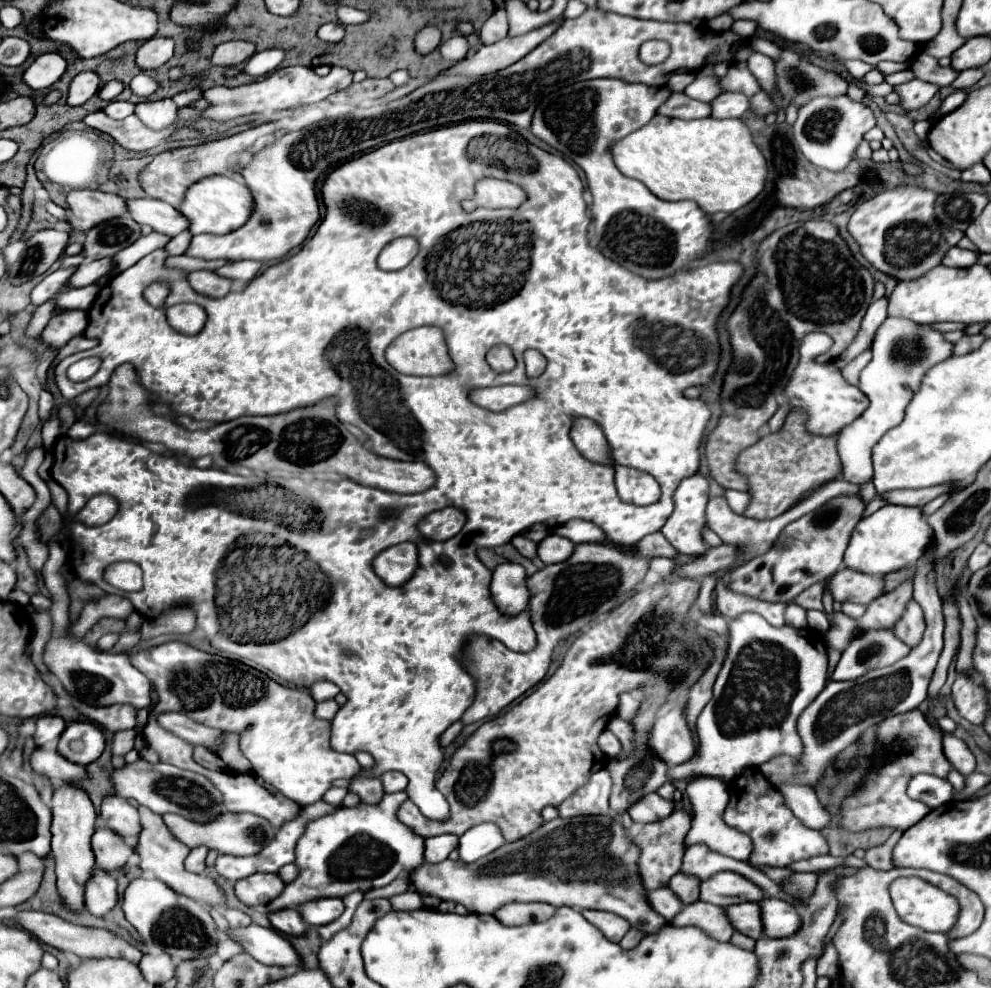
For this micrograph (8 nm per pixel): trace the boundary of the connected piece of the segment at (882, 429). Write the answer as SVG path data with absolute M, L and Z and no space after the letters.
M887 317L887 321L877 329L875 341L871 345L873 359L859 375L859 385L857 385L871 403L858 421L853 421L837 435L837 453L843 463L845 481L865 483L873 477L873 463L871 463L873 447L889 429L893 429L903 421L905 407L909 405L915 389L919 389L925 371L949 359L951 347L953 345L947 343L939 331L933 331L929 327L899 317Z

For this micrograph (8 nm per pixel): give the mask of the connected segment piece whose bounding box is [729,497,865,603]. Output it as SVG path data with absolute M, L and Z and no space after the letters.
M835 497L835 501L827 501L827 505L823 505L823 509L815 509L815 513L807 513L807 515L799 517L797 521L793 521L791 525L787 525L783 529L783 533L777 537L775 545L765 555L755 557L755 561L749 561L749 563L733 569L729 587L735 593L743 593L749 597L757 597L757 599L765 599L765 601L791 603L791 599L795 599L803 589L831 577L833 573L837 573L841 569L843 551L847 549L851 531L859 523L863 513L865 513L865 503L861 497Z

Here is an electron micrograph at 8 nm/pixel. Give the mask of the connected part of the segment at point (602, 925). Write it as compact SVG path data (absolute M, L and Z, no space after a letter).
M583 911L583 917L595 925L609 941L619 943L623 939L623 935L627 935L629 931L629 923L613 913L605 913L605 911Z

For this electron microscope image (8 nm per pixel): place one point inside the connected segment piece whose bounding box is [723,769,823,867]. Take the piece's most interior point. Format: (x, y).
(756, 808)

